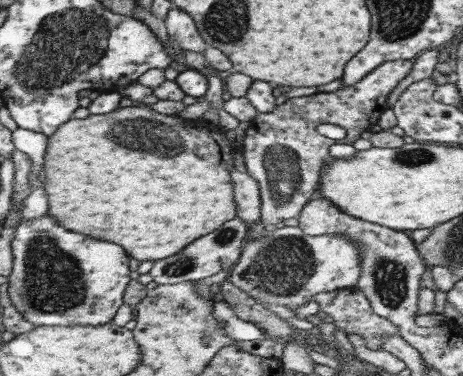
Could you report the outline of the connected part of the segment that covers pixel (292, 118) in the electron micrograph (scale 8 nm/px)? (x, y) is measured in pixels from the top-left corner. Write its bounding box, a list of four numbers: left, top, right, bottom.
[241,60,413,240]

